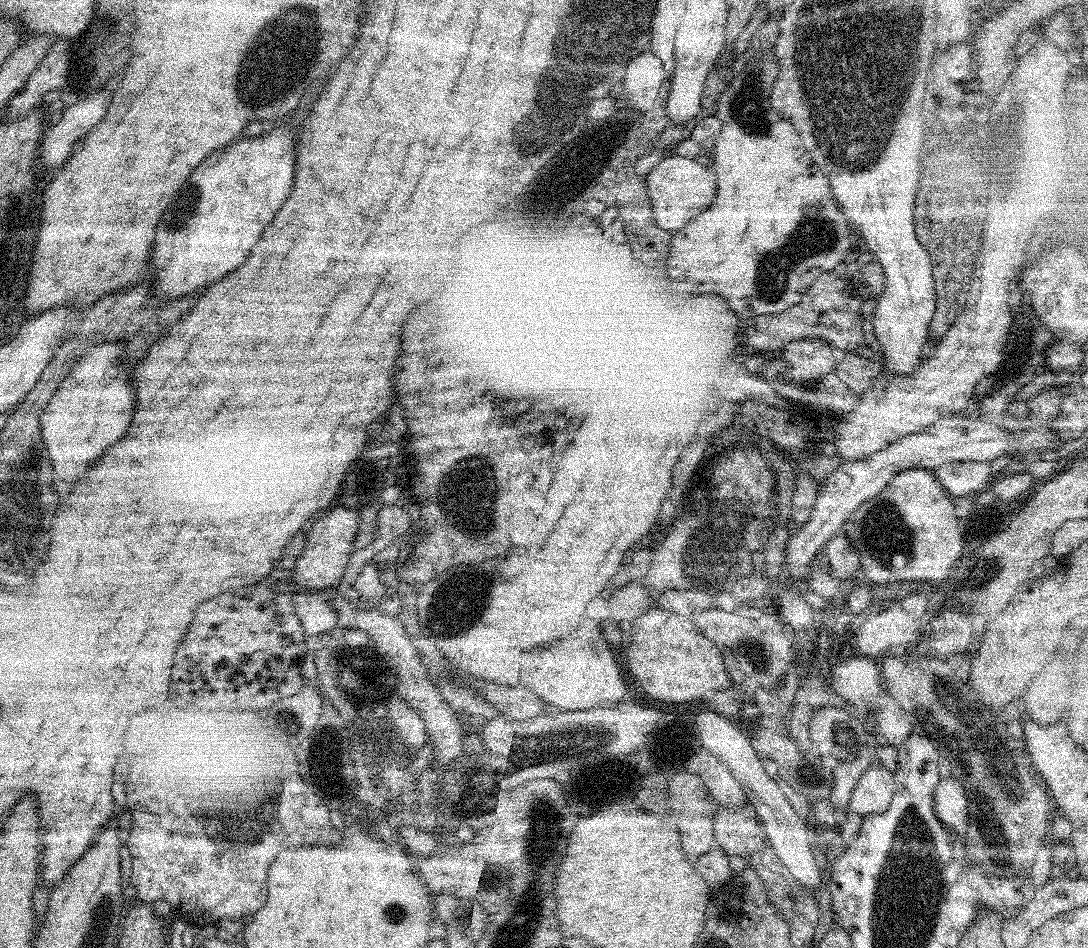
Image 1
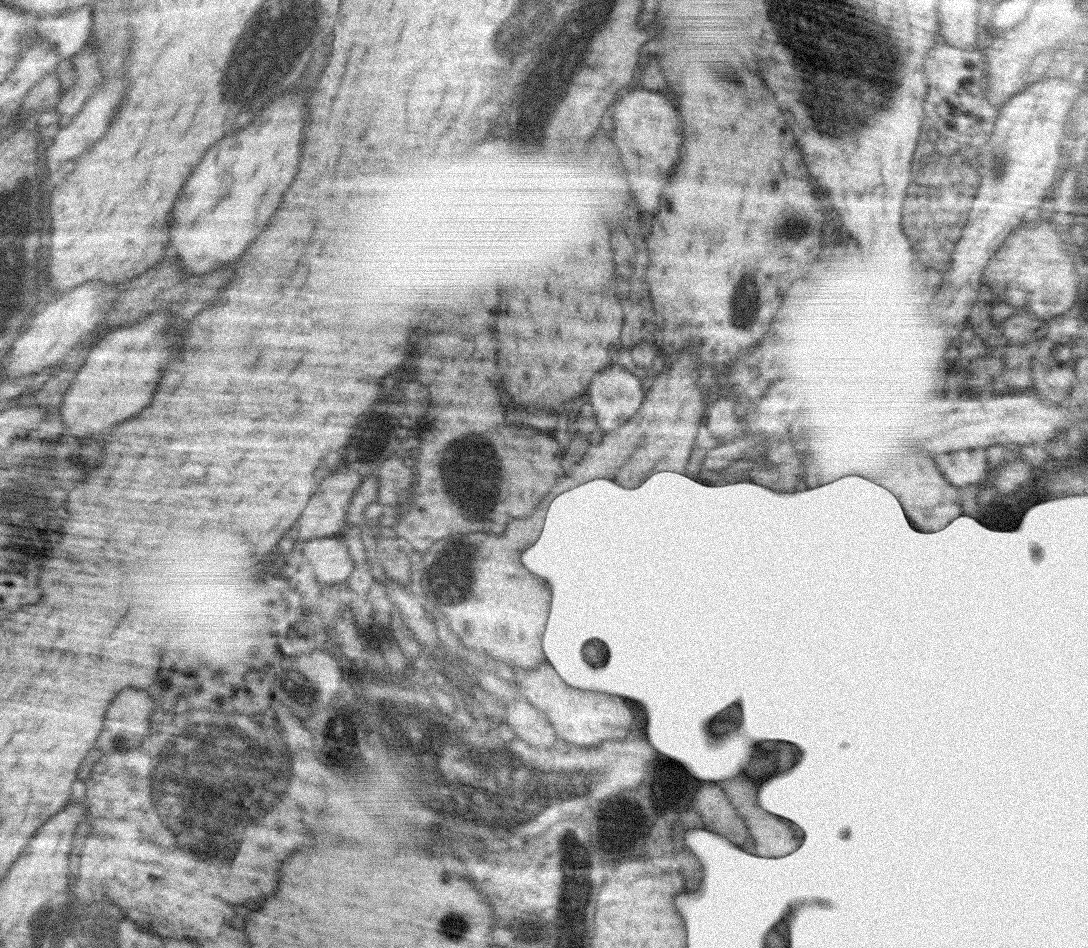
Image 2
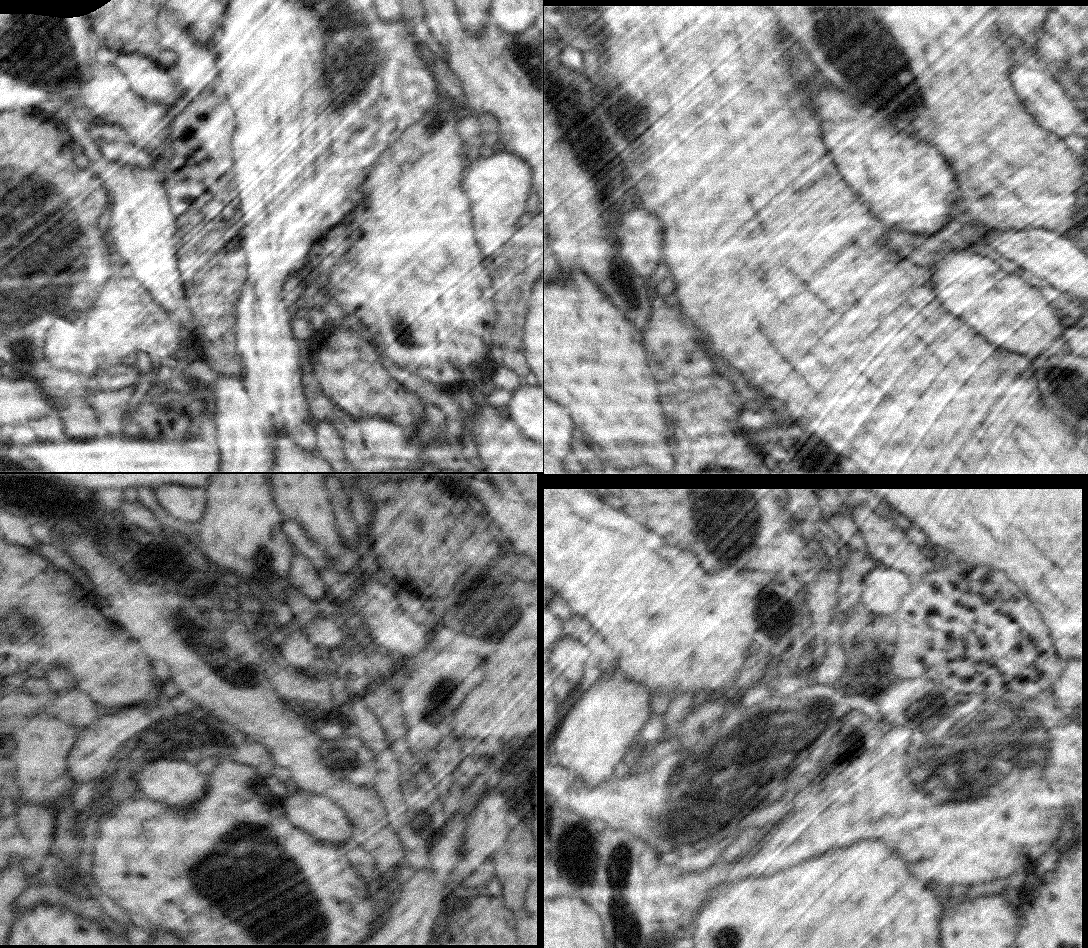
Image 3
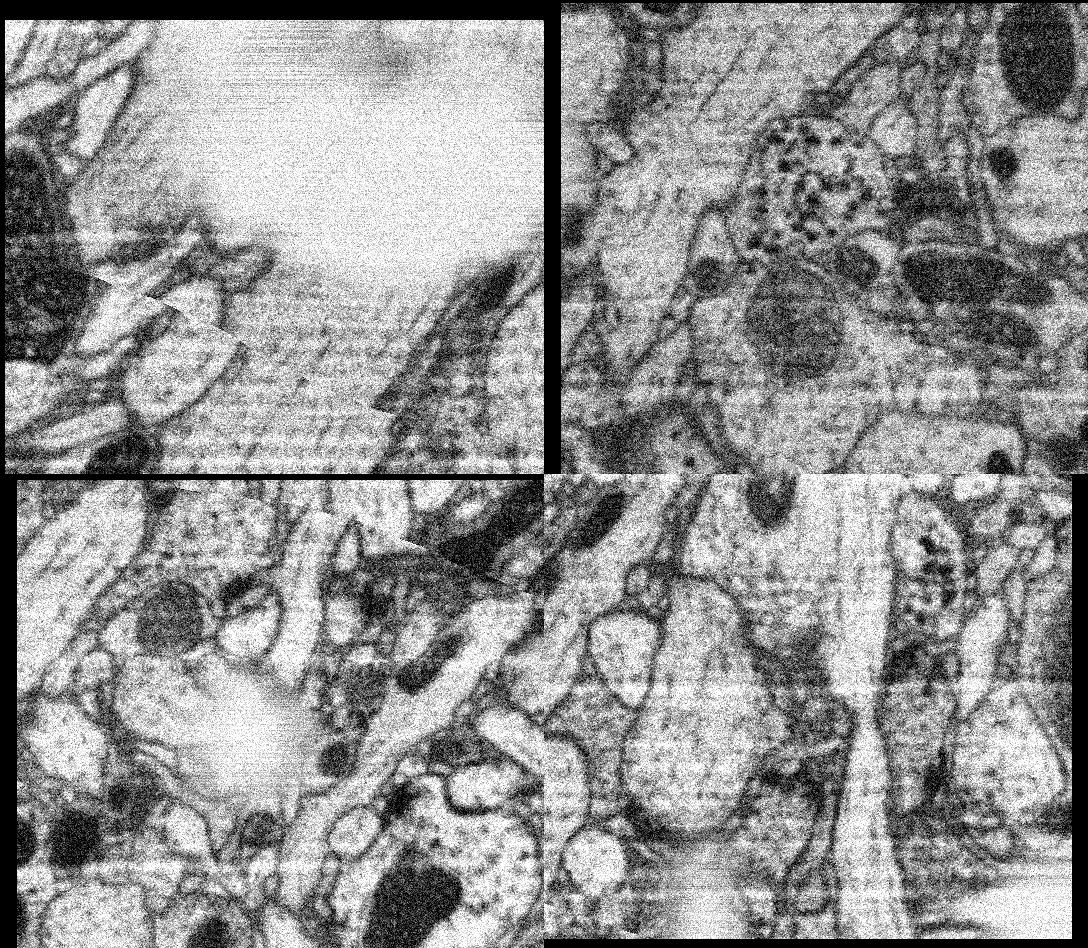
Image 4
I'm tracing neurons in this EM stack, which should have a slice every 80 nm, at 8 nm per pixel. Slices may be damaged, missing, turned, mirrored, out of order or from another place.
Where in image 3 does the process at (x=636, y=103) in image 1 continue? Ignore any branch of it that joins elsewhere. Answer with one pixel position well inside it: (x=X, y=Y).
(x=515, y=1)

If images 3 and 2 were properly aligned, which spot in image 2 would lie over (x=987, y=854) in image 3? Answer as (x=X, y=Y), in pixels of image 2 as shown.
(x=193, y=917)

